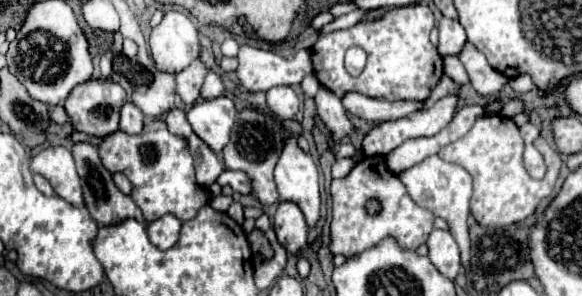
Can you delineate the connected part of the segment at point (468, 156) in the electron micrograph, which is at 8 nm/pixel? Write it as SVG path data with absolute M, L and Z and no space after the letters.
M482 115L476 119L470 133L466 133L456 143L444 147L442 157L464 167L474 179L474 193L472 193L472 217L482 227L506 227L518 221L528 219L534 215L536 207L544 197L554 191L556 179L560 175L562 159L560 153L554 151L544 139L536 139L534 147L542 153L546 161L546 177L532 179L524 167L524 139L520 135L518 125L502 115Z

